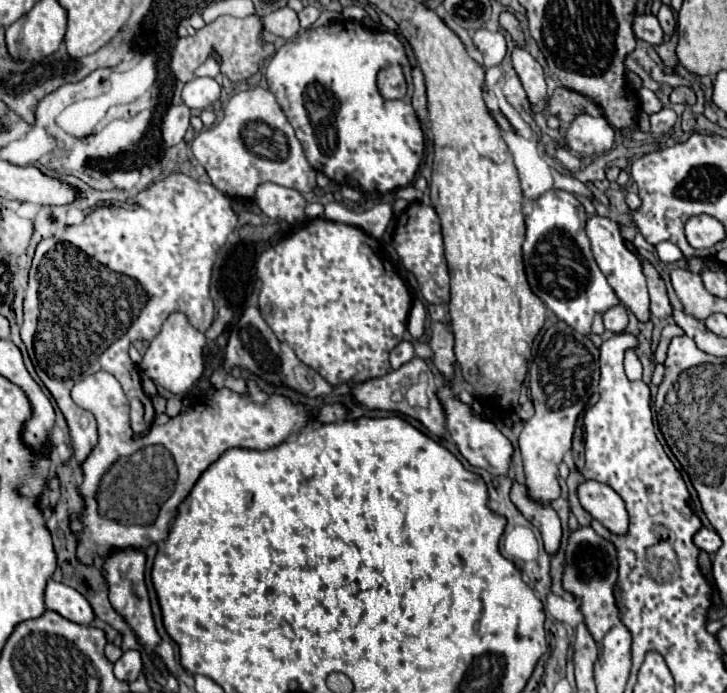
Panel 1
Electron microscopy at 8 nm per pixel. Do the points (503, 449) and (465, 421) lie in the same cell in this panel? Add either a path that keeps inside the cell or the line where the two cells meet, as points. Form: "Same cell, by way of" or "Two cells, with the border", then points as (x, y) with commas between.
Same cell, by way of (486, 435)

